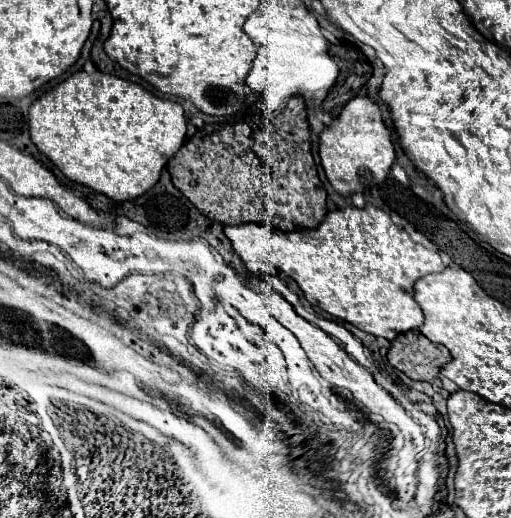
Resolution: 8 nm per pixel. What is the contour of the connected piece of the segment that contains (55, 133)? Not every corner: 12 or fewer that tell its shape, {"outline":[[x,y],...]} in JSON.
{"outline":[[75,72],[29,108],[71,182],[143,196],[181,148],[183,106]]}

